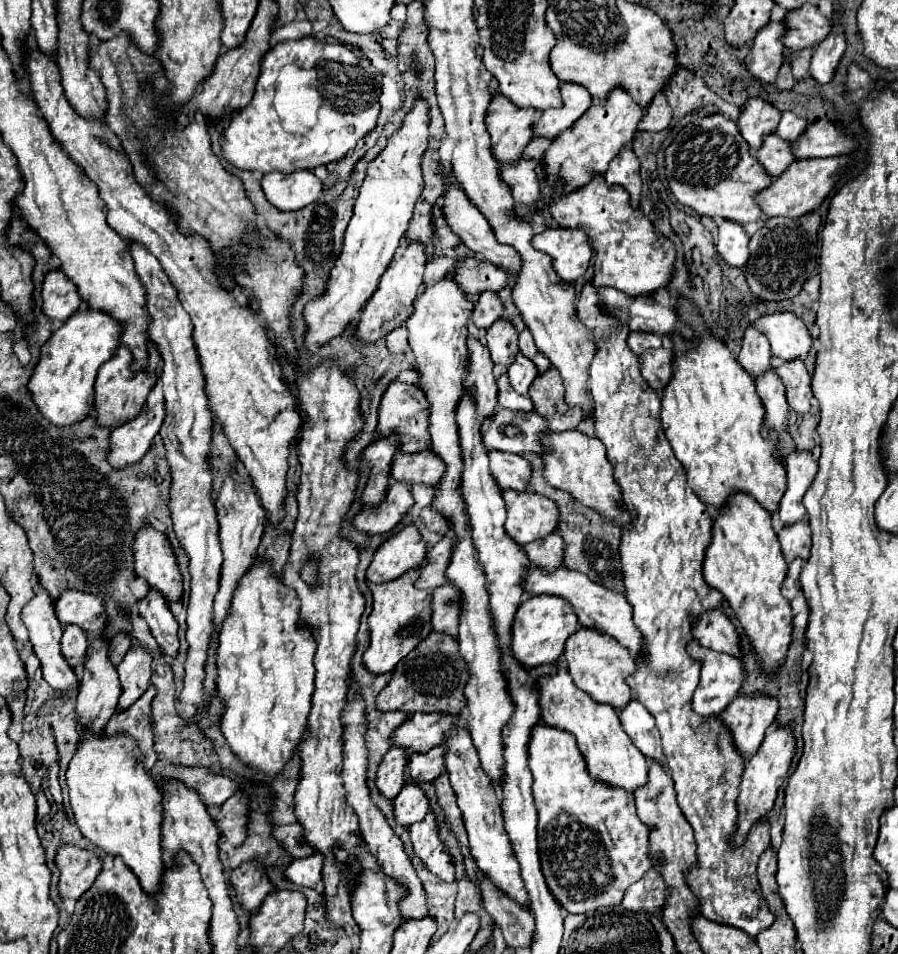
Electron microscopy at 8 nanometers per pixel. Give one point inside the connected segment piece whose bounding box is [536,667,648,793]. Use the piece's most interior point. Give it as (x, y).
(611, 756)

